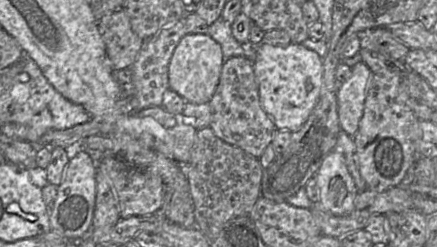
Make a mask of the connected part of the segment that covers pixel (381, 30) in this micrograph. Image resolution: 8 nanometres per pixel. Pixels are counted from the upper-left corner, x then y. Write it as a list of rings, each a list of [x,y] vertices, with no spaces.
[[[376,27],[359,33],[360,47],[379,52],[393,59],[404,60],[410,48],[394,36],[386,27]]]

